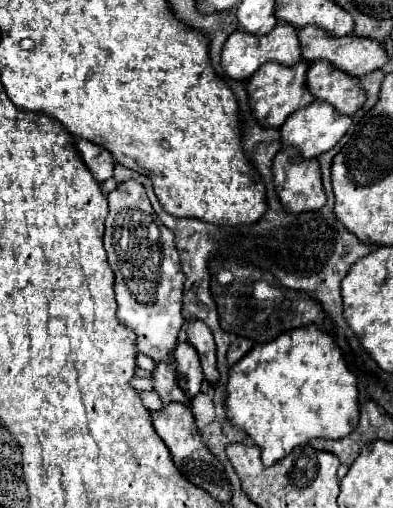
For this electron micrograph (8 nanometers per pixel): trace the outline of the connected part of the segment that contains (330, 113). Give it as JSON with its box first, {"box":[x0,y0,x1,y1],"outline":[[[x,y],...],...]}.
{"box":[281,100,351,160],"outline":[[[315,100],[311,102],[307,108],[301,108],[297,112],[293,112],[293,116],[289,116],[289,120],[285,120],[285,124],[281,126],[281,146],[283,148],[295,148],[303,160],[313,160],[319,158],[321,154],[325,154],[327,150],[331,150],[347,132],[347,128],[351,126],[351,118],[343,116],[339,112],[333,110],[331,104]]]}

